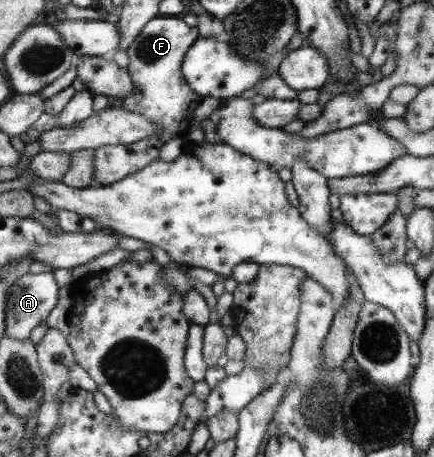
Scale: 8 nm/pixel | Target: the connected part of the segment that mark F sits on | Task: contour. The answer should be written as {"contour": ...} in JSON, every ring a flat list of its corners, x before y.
{"contour":[[157,16,136,36,132,46,127,48,127,69,135,87,123,99,121,106,151,120,158,130,158,138,164,143,188,132,195,109,203,99,187,84,182,73,186,53,199,36,198,27,187,25,180,16]]}

